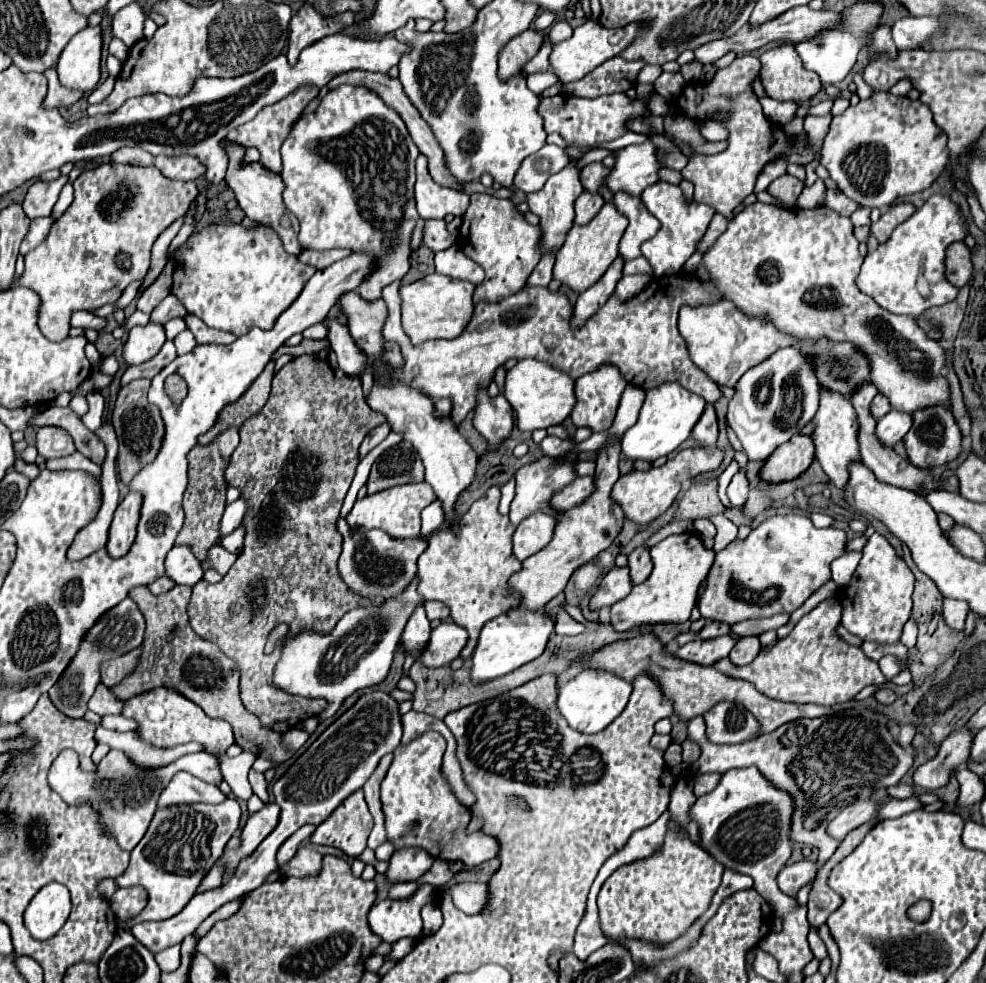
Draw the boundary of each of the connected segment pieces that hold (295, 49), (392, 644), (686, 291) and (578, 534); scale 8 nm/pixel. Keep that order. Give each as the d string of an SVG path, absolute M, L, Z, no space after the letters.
M302 5L302 9L290 21L290 37L288 37L288 53L286 53L288 63L296 65L302 49L328 35L340 33L352 25L354 25L352 13L342 13L338 17L326 19L310 5Z
M414 577L412 585L408 585L400 595L384 601L384 605L348 611L326 635L304 629L296 637L286 639L282 643L282 657L276 663L272 683L292 695L306 699L326 699L326 711L316 715L320 723L336 715L336 711L352 693L374 687L386 679L408 617L414 613L416 605L424 605L424 597L420 597L416 585L418 581Z
M684 273L654 277L646 289L628 301L620 301L612 295L582 329L570 327L572 305L564 293L526 285L518 293L496 303L478 303L470 325L458 339L426 341L422 345L410 345L402 329L400 281L388 285L382 299L388 305L384 339L398 341L406 359L404 369L394 369L392 377L414 389L426 391L434 399L450 397L454 403L452 421L456 425L474 409L476 389L480 389L480 385L490 385L498 367L510 359L520 361L526 357L548 361L574 379L596 371L600 365L614 365L628 383L642 389L678 381L684 389L704 397L708 403L716 403L722 397L720 387L690 361L686 341L676 329L680 307L714 305L716 301L726 299L724 293L716 289L714 281L702 283Z
M620 441L608 443L600 451L600 457L596 459L596 473L594 473L596 489L594 489L592 497L588 497L584 503L576 505L574 509L566 511L554 529L552 541L544 549L540 549L532 557L528 557L522 563L522 571L514 573L510 577L510 581L508 581L510 587L522 595L520 607L530 609L530 611L542 609L550 599L554 599L558 593L564 591L570 575L578 567L592 561L598 553L606 551L614 543L616 535L622 531L622 525L624 525L624 511L610 497L612 485L620 477L618 461L620 461Z

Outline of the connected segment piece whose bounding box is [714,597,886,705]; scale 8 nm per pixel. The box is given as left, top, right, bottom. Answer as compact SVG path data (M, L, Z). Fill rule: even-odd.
M834 597L826 599L808 615L804 615L798 625L774 647L760 651L750 665L734 667L726 657L714 663L714 667L730 677L750 681L760 693L778 701L816 705L852 701L852 697L868 685L886 685L886 677L882 675L878 663L868 659L860 647L852 647L838 637L836 627L840 623L840 615L840 603Z

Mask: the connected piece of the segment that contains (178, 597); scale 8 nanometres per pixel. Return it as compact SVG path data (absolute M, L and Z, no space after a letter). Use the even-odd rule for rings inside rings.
M176 585L172 591L162 595L152 595L148 587L136 587L132 589L132 599L140 607L142 615L146 617L146 637L144 637L144 653L140 657L140 663L136 665L134 673L130 673L120 685L112 687L118 699L136 697L144 691L152 691L156 687L168 687L176 689L180 695L188 697L196 705L204 709L206 715L224 719L232 725L236 743L244 751L252 751L254 755L264 755L272 761L288 761L294 751L282 745L282 735L266 729L260 719L250 713L242 701L240 701L240 669L238 665L226 657L218 645L212 641L206 641L194 633L194 629L188 625L188 599L190 599L192 587Z

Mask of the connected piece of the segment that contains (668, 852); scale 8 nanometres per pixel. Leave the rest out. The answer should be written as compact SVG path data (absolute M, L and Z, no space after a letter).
M670 825L662 851L654 853L652 857L648 857L644 861L636 861L636 863L620 867L604 883L604 887L598 895L600 923L602 923L604 933L612 941L616 941L620 937L634 937L634 939L644 939L644 941L652 941L652 943L668 943L668 941L680 937L696 921L696 917L700 917L708 909L710 899L720 885L722 871L724 871L724 867L718 861L712 861L712 857L708 857L708 853L704 853L684 833L678 833L676 827Z

